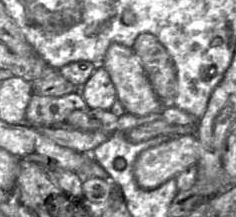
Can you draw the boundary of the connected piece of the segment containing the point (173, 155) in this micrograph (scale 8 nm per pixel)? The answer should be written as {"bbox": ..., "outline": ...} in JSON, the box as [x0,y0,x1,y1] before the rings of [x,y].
{"bbox":[133,134,200,190],"outline":[[[195,134],[181,135],[142,151],[133,166],[134,178],[139,187],[153,190],[175,178],[186,168],[196,165],[200,156],[200,142]]]}

